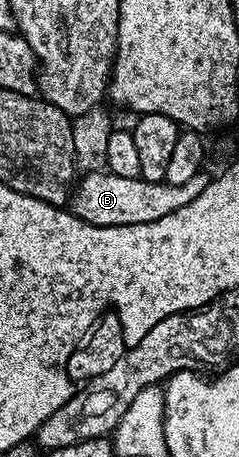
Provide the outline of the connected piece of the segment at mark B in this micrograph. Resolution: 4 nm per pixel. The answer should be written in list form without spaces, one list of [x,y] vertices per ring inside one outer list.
[[[207,169],[191,175],[183,184],[145,181],[138,177],[119,176],[108,170],[84,174],[70,192],[69,210],[92,226],[129,226],[155,222],[165,215],[187,206],[210,186],[214,176]]]

